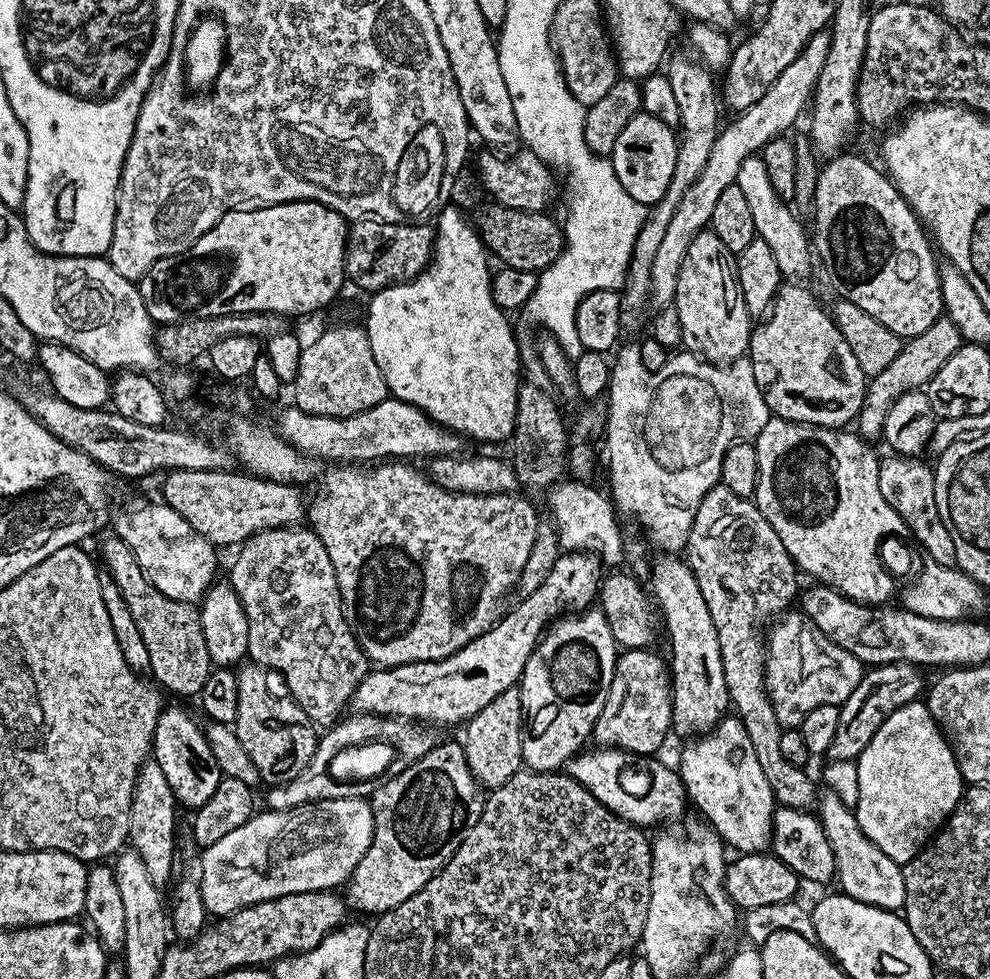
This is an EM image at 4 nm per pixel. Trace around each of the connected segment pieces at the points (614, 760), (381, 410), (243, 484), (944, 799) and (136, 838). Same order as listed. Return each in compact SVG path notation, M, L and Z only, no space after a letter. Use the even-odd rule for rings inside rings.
M600 746L595 750L597 752L584 750L573 756L566 765L567 775L573 776L582 787L590 790L590 794L594 794L594 798L598 798L598 802L602 802L602 806L610 809L620 820L629 821L639 828L647 828L658 820L678 818L684 808L687 809L684 781L673 767L670 769L660 764L656 758L644 758L632 762L636 764L620 765L622 754L619 749ZM630 776L636 780L648 779L650 784L638 785L634 794L634 780Z
M389 398L378 402L370 410L362 410L353 416L315 416L302 409L289 406L280 416L278 431L288 443L297 448L305 456L315 458L317 461L332 460L328 462L384 462L389 458L412 458L408 456L454 456L461 451L461 437L448 428L441 428L430 417L410 406L406 402L395 398Z
M182 470L169 471L164 480L163 503L169 504L198 534L205 536L213 546L233 544L239 546L253 539L255 532L268 532L271 528L292 528L306 520L306 500L299 496L291 484L265 480L262 476L245 474L240 470Z
M915 702L894 710L879 726L874 738L855 761L858 794L854 811L862 834L898 865L909 864L920 849L936 835L949 814L958 806L966 791L964 775L960 773L952 748L940 730L940 725L930 714L927 703Z
M154 758L145 760L136 779L136 788L132 792L130 806L130 822L128 823L128 840L135 852L140 855L146 870L150 874L150 882L161 886L172 876L178 860L178 844L176 848L176 795L170 790L170 782L166 782L166 774L162 774L162 766Z

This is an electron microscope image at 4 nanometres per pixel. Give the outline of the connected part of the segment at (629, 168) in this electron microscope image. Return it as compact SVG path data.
M641 114L626 122L626 130L622 130L610 157L614 174L618 174L618 182L622 182L626 194L645 206L657 204L670 186L670 178L676 165L677 147L677 133L657 116Z

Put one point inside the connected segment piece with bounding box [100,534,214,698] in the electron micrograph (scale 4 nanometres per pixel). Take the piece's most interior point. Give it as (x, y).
(172, 631)

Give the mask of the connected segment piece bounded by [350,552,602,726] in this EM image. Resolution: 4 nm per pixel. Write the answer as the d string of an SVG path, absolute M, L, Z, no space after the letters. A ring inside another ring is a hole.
M564 552L554 562L546 582L534 594L523 597L513 612L505 611L489 632L483 632L462 646L462 650L441 660L395 664L393 668L369 671L354 690L351 707L357 713L400 717L424 726L459 725L471 720L482 706L490 706L502 690L517 687L530 654L549 624L569 610L587 609L597 599L602 579L600 568L600 557L591 552Z

